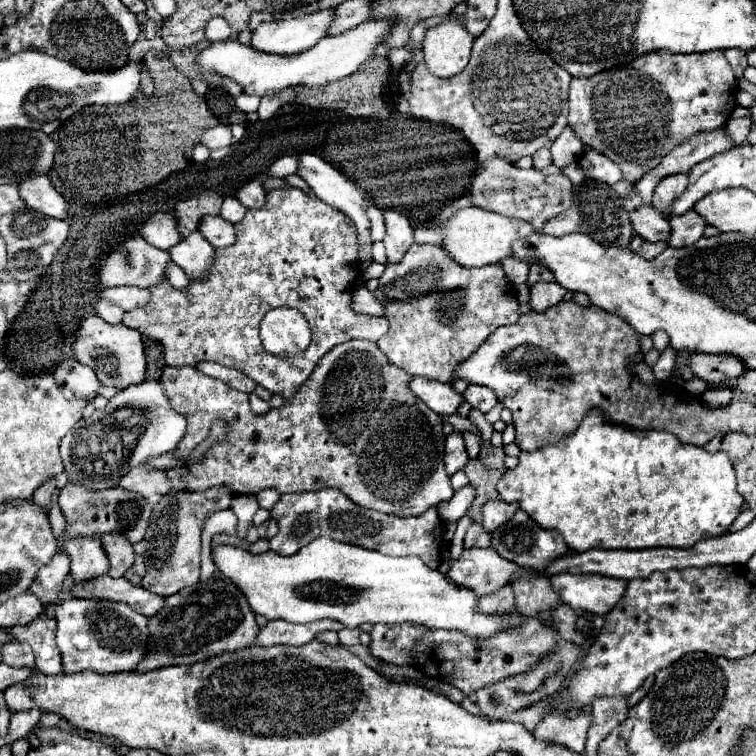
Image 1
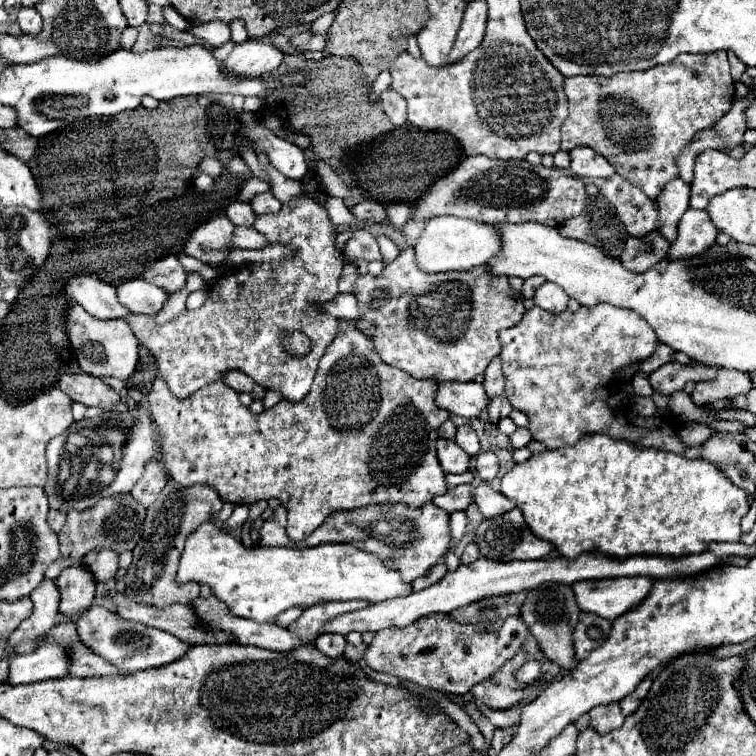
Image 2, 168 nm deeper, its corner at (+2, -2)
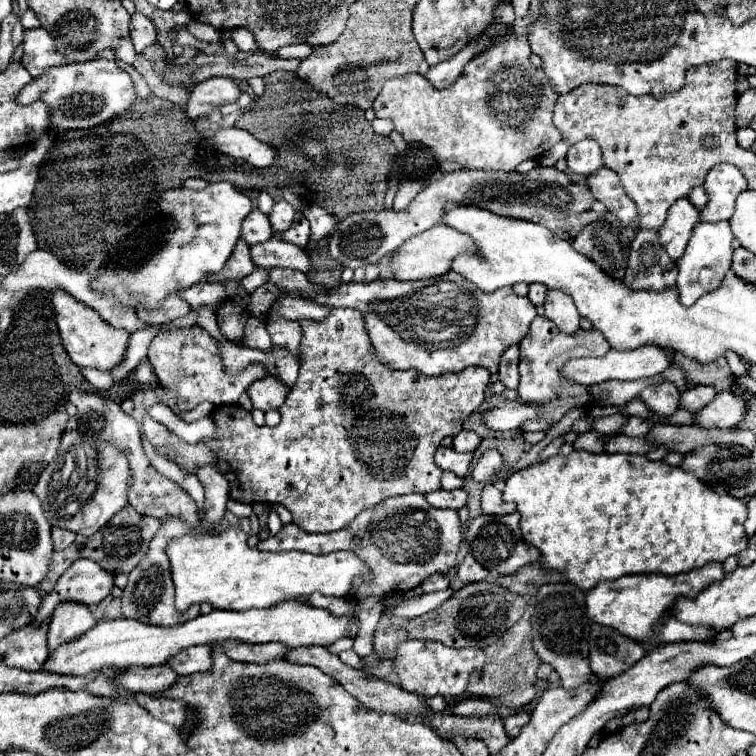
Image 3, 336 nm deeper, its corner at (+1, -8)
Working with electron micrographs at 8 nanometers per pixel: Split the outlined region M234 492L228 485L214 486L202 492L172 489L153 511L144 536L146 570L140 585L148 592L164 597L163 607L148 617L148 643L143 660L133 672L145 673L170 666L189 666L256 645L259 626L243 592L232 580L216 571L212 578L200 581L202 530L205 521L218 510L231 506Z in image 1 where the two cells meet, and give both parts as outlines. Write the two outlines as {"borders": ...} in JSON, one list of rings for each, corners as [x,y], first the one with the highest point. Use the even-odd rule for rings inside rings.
{"borders":[[[[228,485],[214,486],[202,492],[172,489],[162,496],[158,504],[152,505],[151,520],[144,536],[146,551],[142,556],[145,558],[146,570],[140,583],[142,588],[166,597],[200,582],[205,521],[218,510],[229,508],[233,497],[232,487]]],[[[216,571],[212,578],[164,597],[163,607],[148,617],[148,643],[143,660],[133,672],[145,673],[170,666],[189,666],[256,645],[259,626],[243,592]]]]}

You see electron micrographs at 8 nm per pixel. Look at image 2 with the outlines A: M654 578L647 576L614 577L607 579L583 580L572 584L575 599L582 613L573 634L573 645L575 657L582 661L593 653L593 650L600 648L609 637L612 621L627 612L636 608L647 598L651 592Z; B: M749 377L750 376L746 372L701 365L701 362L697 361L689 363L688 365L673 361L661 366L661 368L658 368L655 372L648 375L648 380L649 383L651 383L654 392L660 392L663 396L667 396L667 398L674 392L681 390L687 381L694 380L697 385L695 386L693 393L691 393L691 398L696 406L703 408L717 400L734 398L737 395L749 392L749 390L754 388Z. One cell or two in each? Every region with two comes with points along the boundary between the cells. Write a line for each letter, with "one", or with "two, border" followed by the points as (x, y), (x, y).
A: two, border (582, 612), (596, 613), (611, 621)
B: two, border (720, 369), (712, 378), (700, 379), (696, 383)

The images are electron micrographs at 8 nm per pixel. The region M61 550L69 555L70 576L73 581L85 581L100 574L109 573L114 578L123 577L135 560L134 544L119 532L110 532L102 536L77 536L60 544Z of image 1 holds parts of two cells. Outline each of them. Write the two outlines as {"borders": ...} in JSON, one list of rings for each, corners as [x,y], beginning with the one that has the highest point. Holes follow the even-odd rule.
{"borders":[[[[119,532],[105,533],[100,536],[103,548],[109,557],[109,576],[123,577],[129,567],[133,567],[135,560],[134,544]]],[[[77,536],[66,540],[60,546],[69,555],[70,576],[73,581],[91,580],[108,573],[109,557],[100,536]]]]}

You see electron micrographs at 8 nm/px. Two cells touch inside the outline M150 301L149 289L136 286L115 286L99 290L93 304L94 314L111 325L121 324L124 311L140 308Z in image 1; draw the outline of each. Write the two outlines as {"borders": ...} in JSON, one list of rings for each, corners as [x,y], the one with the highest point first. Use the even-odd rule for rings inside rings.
{"borders":[[[[115,286],[99,290],[98,298],[118,305],[123,311],[140,308],[150,301],[149,289],[136,286]]],[[[104,299],[95,300],[93,312],[111,325],[121,324],[123,321],[123,309]]]]}

